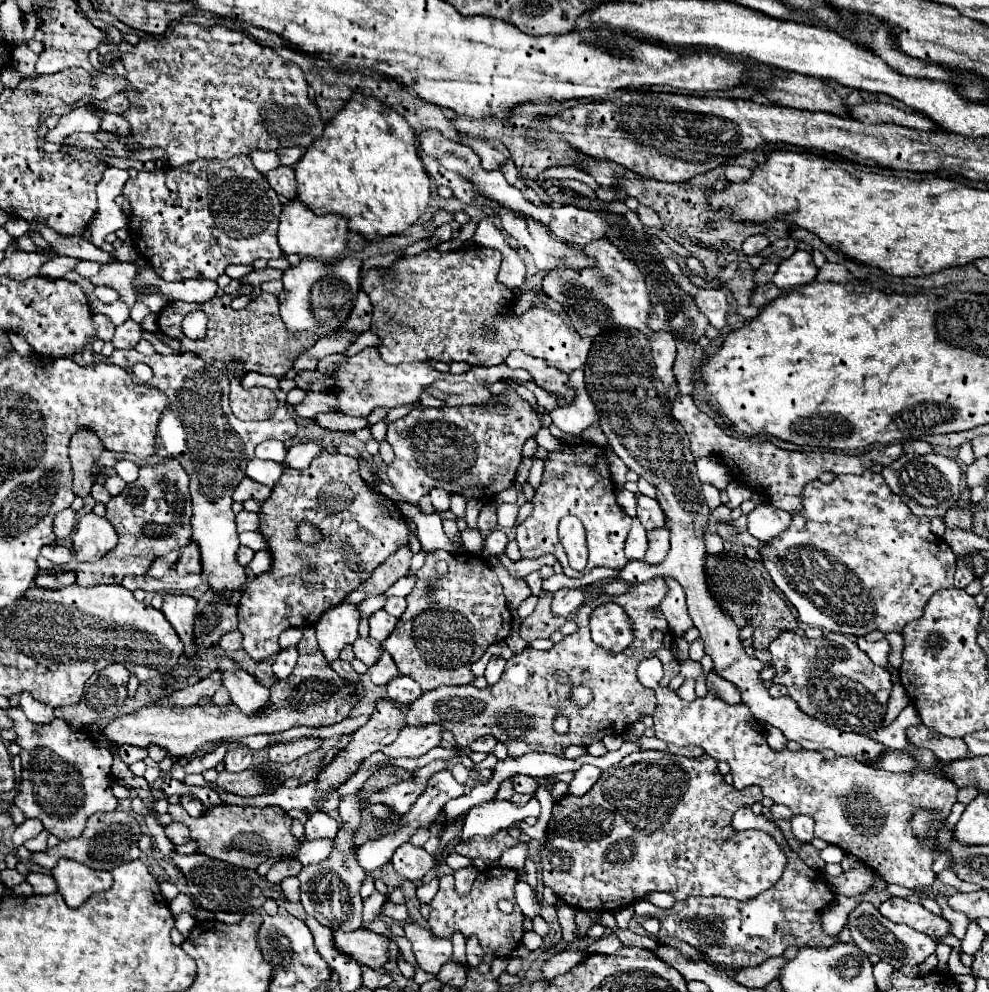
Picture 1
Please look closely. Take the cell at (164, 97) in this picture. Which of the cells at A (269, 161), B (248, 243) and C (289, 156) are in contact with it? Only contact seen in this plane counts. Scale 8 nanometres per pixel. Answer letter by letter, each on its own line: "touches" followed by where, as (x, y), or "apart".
A: touches (263, 150)
B: touches (208, 159)
C: touches (291, 146)

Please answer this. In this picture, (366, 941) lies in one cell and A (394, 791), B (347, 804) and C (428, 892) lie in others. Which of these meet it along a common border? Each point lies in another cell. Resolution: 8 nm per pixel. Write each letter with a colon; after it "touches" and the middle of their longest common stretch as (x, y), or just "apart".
A: apart
B: touches (347, 931)
C: apart

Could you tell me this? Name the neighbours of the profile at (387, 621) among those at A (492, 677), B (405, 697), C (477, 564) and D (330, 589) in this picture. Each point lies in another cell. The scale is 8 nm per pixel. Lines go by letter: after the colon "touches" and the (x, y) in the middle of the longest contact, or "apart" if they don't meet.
A: apart
B: apart
C: touches (391, 631)
D: apart

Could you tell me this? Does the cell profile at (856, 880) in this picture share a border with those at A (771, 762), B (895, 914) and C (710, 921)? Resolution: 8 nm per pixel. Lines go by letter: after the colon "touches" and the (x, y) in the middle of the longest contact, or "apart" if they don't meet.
A: touches (869, 866)
B: apart
C: touches (827, 885)

